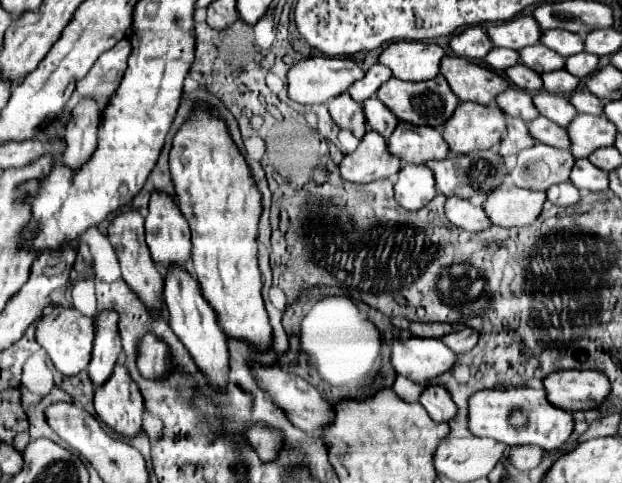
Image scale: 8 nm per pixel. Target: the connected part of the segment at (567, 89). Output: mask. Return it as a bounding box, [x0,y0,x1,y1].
[542,69,580,95]

